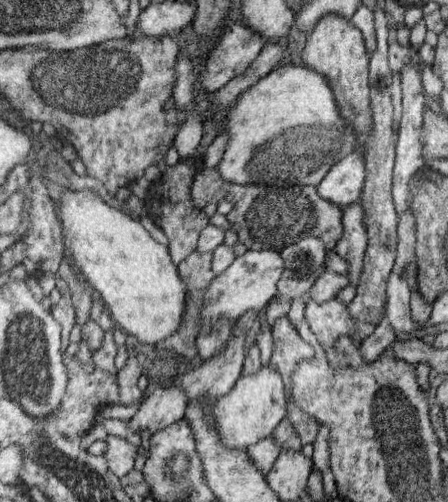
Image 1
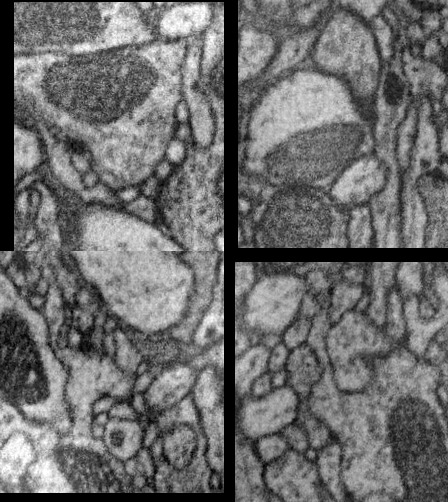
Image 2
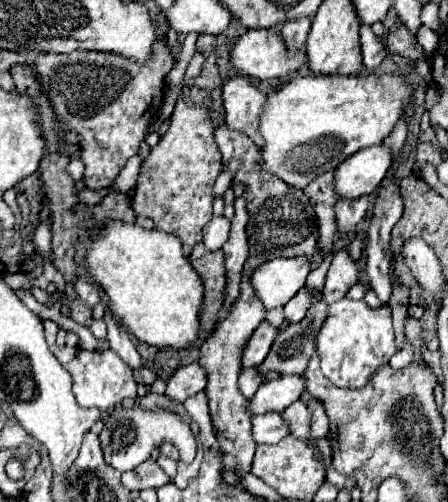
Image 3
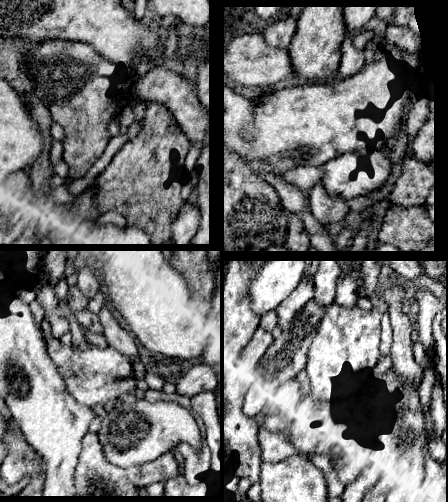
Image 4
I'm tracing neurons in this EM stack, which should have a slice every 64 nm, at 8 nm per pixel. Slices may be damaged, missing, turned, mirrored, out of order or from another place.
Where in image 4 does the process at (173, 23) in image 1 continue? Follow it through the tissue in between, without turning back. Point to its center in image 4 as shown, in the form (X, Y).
(190, 4)

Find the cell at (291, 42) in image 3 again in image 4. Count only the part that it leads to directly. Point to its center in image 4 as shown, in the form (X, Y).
(278, 36)

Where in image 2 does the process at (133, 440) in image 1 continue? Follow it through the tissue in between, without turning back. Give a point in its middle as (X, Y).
(121, 411)

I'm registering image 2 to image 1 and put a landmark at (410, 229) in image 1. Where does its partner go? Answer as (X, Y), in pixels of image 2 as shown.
(418, 223)

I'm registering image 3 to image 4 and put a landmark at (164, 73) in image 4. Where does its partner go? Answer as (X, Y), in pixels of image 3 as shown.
(192, 84)

